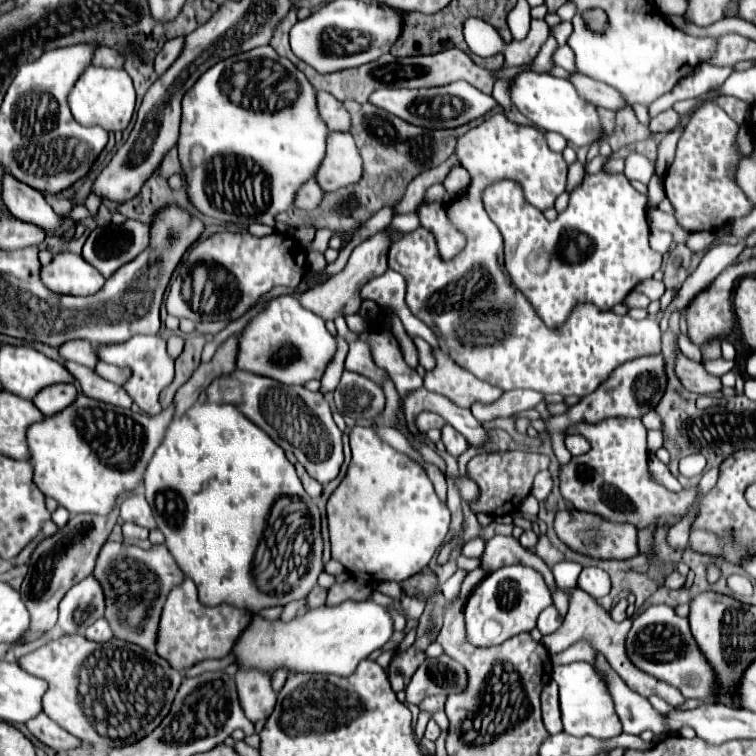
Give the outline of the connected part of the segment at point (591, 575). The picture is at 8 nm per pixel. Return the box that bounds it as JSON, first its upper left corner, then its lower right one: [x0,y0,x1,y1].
[579,566,611,598]

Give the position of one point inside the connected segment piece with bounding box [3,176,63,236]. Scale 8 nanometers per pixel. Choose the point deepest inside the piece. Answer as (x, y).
(26, 203)

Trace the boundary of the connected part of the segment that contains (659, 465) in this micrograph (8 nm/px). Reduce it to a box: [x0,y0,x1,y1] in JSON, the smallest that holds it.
[649,454,683,492]

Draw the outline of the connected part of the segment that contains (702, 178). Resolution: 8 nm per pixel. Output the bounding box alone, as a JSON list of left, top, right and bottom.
[665,102,753,233]

